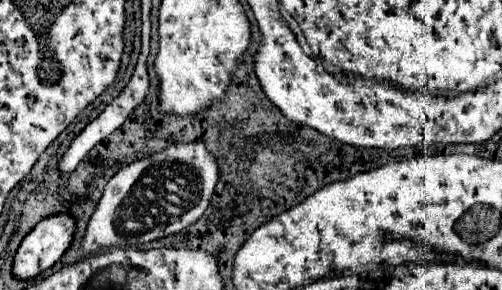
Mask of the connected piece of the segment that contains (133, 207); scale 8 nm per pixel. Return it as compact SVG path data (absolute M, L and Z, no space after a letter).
M173 144L149 158L135 160L107 182L87 224L81 250L89 256L111 246L135 248L177 234L203 216L215 184L217 164L213 156L209 156L205 144Z

